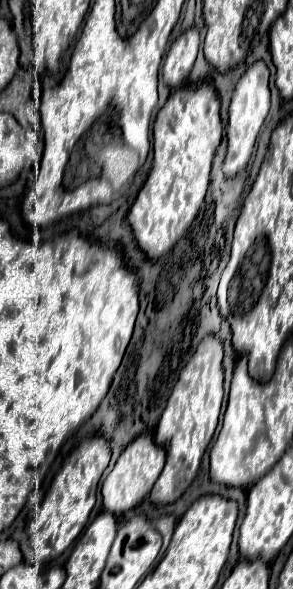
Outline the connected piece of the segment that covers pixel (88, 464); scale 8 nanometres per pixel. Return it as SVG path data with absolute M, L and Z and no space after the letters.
M103 436L89 437L76 447L65 460L59 474L53 478L51 488L47 490L45 500L39 508L39 514L33 516L29 524L29 544L33 548L33 556L37 564L47 564L59 558L81 534L95 506L95 492L99 478L111 458L111 450Z

